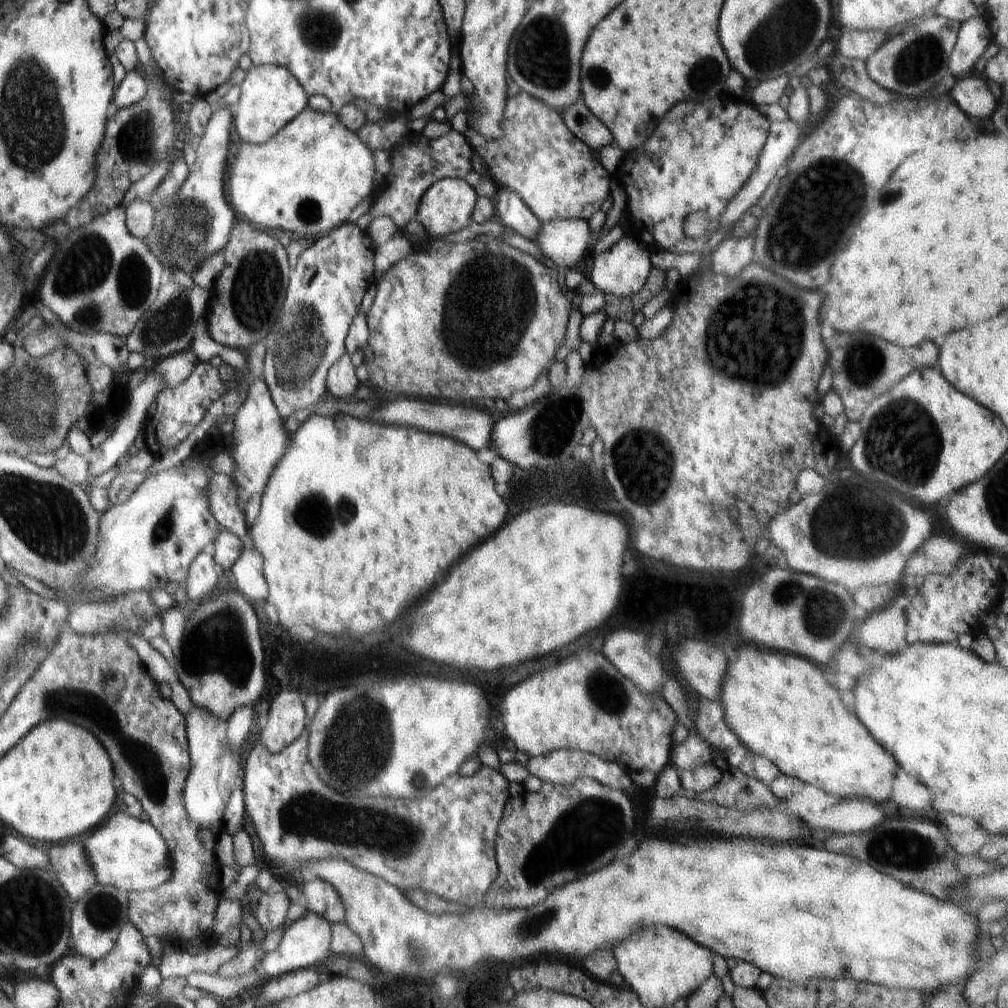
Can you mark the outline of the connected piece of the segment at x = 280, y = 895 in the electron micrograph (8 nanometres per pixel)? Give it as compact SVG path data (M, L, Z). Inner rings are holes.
M285 892L263 893L253 914L262 929L272 931L285 924L290 903Z

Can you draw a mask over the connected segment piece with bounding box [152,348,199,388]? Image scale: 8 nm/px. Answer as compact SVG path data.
M190 348L184 350L184 352L177 352L171 354L154 364L154 370L162 376L164 384L167 386L176 386L180 382L184 382L185 378L188 378L192 374L192 370L199 363L198 358L194 356L194 353Z

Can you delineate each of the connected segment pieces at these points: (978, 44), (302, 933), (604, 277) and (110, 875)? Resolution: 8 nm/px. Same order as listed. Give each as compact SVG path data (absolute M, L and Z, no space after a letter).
M978 13L970 20L963 22L949 58L949 72L955 78L970 75L992 41L992 34L985 16Z
M308 911L303 918L296 920L291 926L286 926L285 934L283 935L280 945L270 952L266 952L265 956L260 962L262 964L262 970L266 973L266 976L272 979L278 979L283 975L294 973L295 971L300 971L308 968L315 968L320 964L326 964L330 958L329 945L331 940L330 922L326 921L324 918L317 916L315 913Z
M625 235L611 248L594 257L594 266L589 279L604 294L610 293L619 297L632 296L642 290L646 278L650 276L653 267L650 263L650 253L651 248L645 241L637 241Z
M124 812L112 814L86 839L84 846L97 883L115 887L125 894L154 891L172 877L171 853L158 830L149 821L142 822Z

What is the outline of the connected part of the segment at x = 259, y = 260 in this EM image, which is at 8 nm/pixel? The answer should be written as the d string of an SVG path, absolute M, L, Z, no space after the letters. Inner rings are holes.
M243 218L233 224L223 250L225 266L209 294L206 308L208 335L221 346L246 353L258 342L264 342L277 322L292 268L282 244Z

